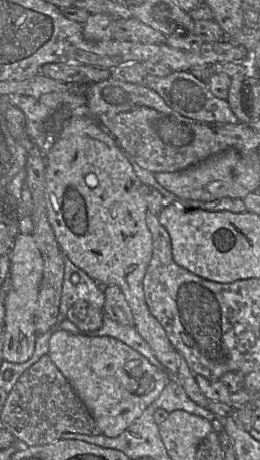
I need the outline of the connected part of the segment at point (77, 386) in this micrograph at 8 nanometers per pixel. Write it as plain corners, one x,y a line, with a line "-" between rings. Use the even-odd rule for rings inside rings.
59,329
49,340
47,353
84,404
100,433
115,438
160,395
172,376
125,343
109,336
73,334

